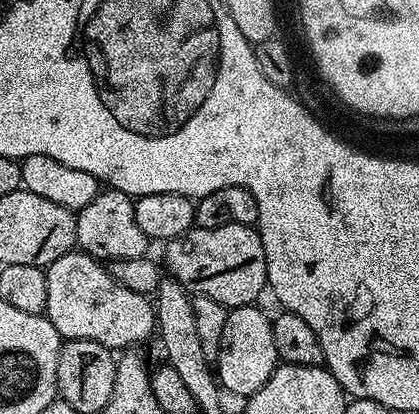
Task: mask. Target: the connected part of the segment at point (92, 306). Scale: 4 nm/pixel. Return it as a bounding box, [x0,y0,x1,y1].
[45,251,157,351]

